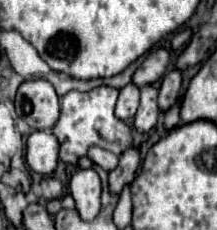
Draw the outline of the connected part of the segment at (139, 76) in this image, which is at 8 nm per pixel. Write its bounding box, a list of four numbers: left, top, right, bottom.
[133,47,171,87]

